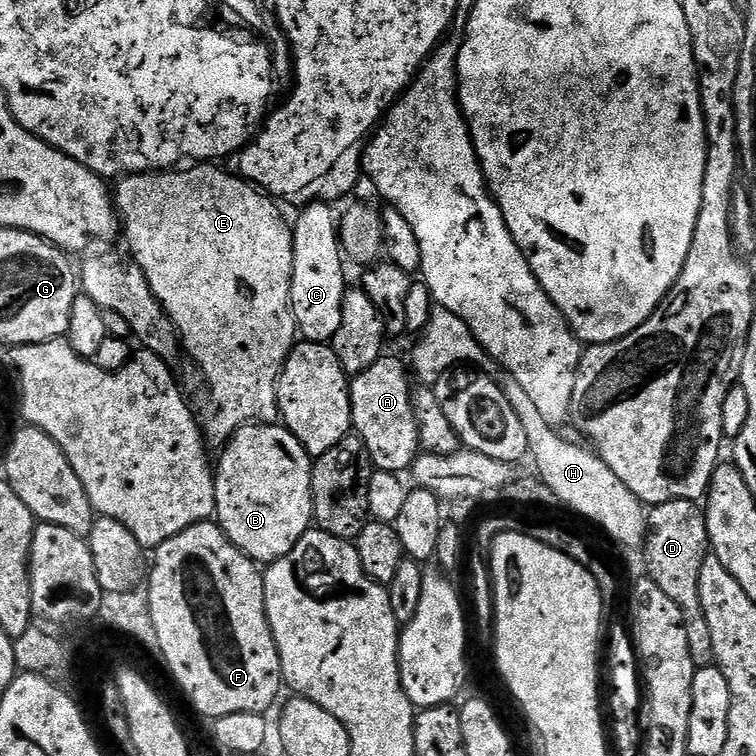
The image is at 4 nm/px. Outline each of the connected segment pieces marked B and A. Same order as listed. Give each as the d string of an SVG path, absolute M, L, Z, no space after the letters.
M279 423L244 424L219 453L220 465L214 468L216 477L216 515L220 529L232 539L250 559L267 566L294 550L294 546L310 531L314 524L312 514L313 457Z
M391 354L381 356L370 370L358 374L351 381L352 426L372 455L373 469L404 474L411 469L421 451L416 415L412 409L414 384L408 381L409 369Z

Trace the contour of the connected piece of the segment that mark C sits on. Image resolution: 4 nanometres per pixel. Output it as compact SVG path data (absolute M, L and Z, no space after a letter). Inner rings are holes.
M311 203L294 220L292 237L294 238L294 270L292 271L292 313L296 319L299 335L313 344L328 344L338 334L338 325L342 323L342 302L346 291L344 284L344 262L340 247L341 233L336 233L336 216L331 203Z

